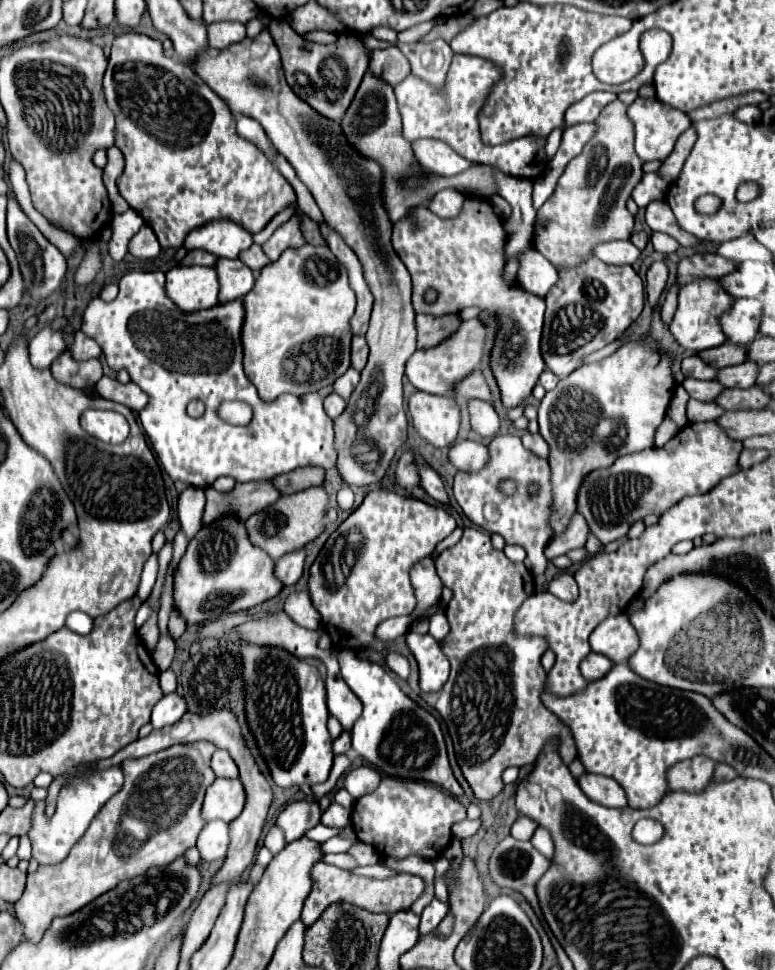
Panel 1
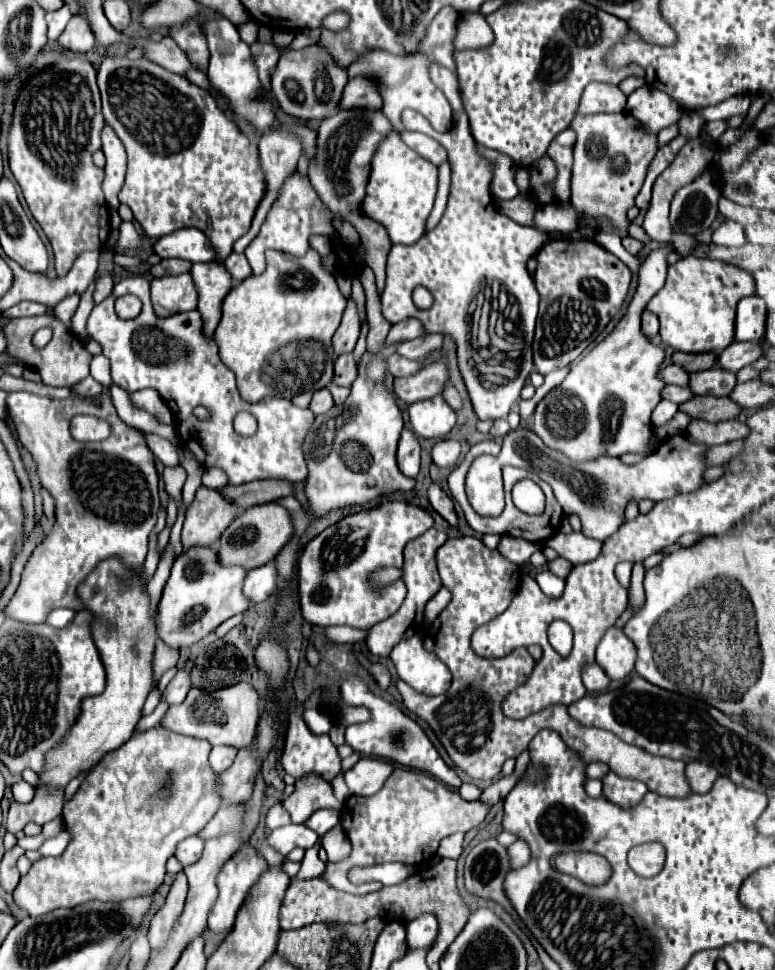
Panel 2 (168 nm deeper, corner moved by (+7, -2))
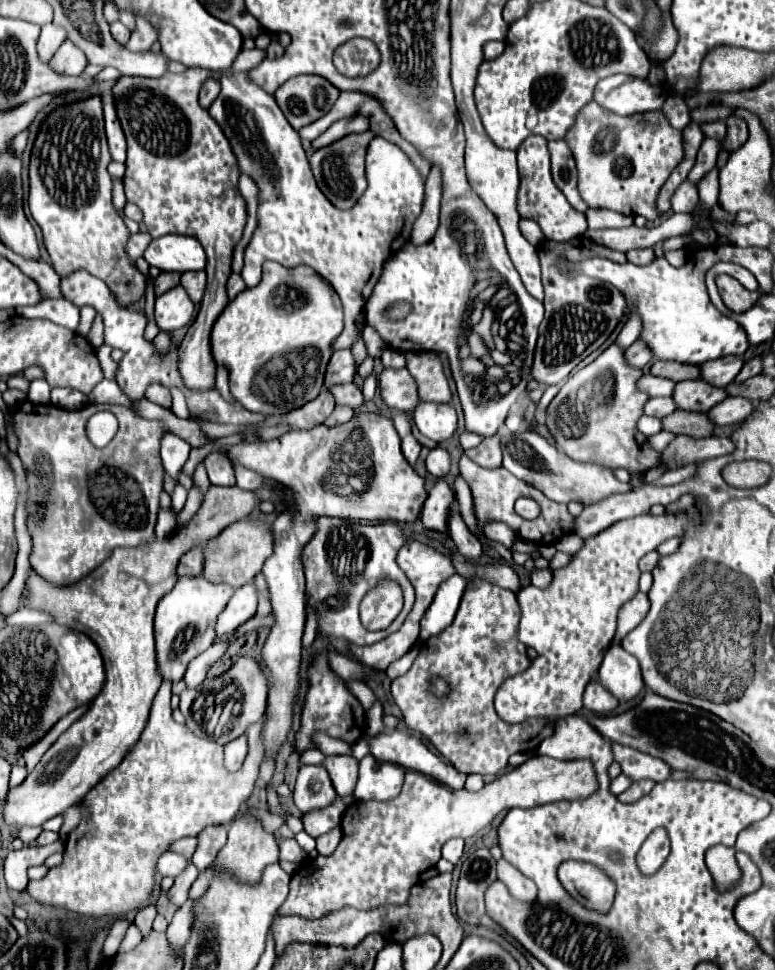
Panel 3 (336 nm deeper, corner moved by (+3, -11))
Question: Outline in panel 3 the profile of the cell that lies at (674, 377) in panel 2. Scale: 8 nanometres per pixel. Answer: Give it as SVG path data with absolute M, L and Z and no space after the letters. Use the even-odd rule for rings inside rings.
M643 375L643 377L637 381L637 387L639 387L639 391L647 393L649 397L671 397L675 383L669 381L669 379L663 379L663 377Z

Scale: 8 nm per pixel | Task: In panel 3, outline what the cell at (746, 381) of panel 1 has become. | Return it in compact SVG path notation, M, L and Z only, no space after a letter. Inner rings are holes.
M703 379L695 381L681 381L673 389L673 401L677 409L683 411L697 411L697 413L707 413L711 407L721 403L727 397L725 389L713 387L705 383Z

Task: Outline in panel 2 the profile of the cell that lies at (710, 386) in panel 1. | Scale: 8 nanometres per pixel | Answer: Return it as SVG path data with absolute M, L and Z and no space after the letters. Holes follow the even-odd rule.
M669 384L669 386L665 386L665 390L663 390L661 396L667 398L667 400L671 400L671 402L683 404L683 402L687 402L687 400L693 398L693 392L691 392L689 386L675 386L675 384Z

